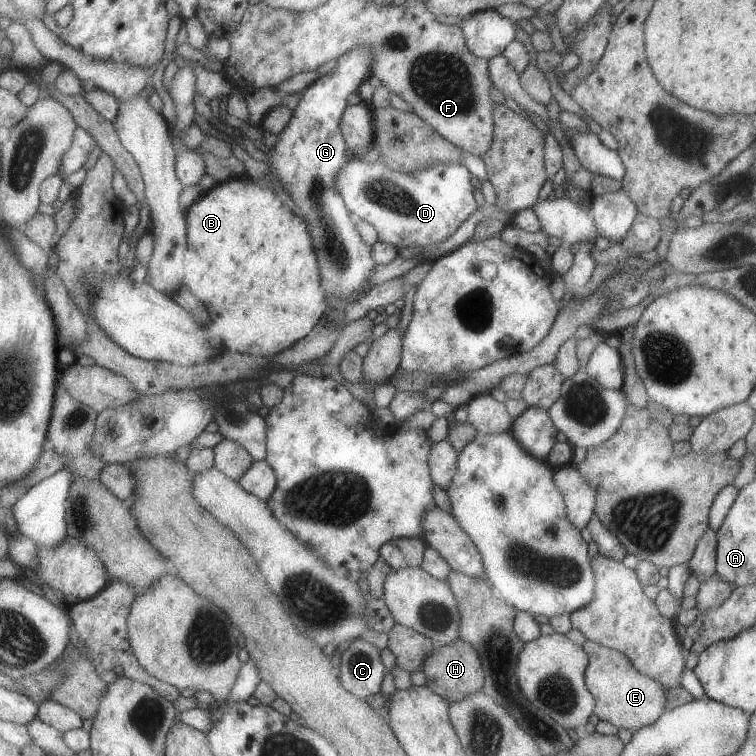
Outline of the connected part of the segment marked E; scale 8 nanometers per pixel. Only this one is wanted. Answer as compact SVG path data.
M593 640L581 644L587 653L588 663L584 672L584 683L593 695L593 714L598 720L610 722L615 728L625 728L631 732L653 724L665 709L665 688L656 680L651 680L630 663L630 660L617 650L607 648Z

